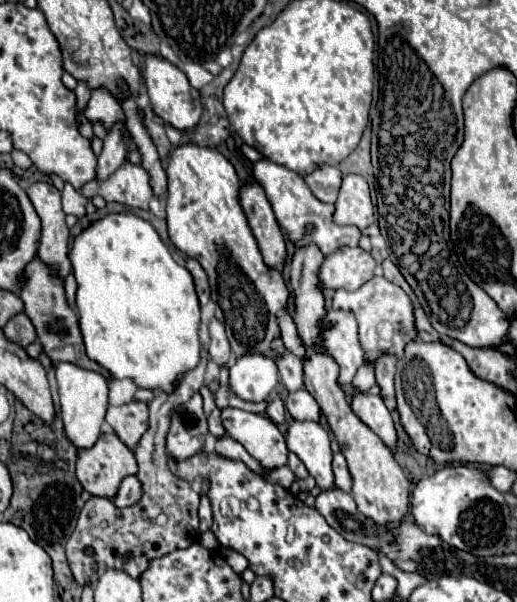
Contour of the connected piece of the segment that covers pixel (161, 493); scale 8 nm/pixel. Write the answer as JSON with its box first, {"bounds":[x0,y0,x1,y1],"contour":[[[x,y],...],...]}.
{"bounds":[66,347,206,585],"contour":[[[202,347],[202,359],[196,369],[188,371],[184,379],[178,383],[176,391],[166,395],[162,391],[156,393],[150,403],[150,429],[142,435],[134,455],[138,461],[138,481],[142,483],[142,497],[132,507],[110,507],[110,499],[106,497],[90,497],[82,507],[80,519],[76,523],[74,533],[66,543],[66,555],[70,569],[80,585],[86,581],[96,581],[104,575],[106,569],[122,569],[130,577],[138,579],[142,571],[148,567],[148,561],[154,557],[162,557],[174,549],[186,549],[196,543],[200,537],[198,531],[198,503],[200,495],[192,491],[190,483],[176,477],[170,469],[164,445],[166,433],[170,427],[172,413],[184,405],[202,387],[202,377],[206,369],[206,347]]]}

